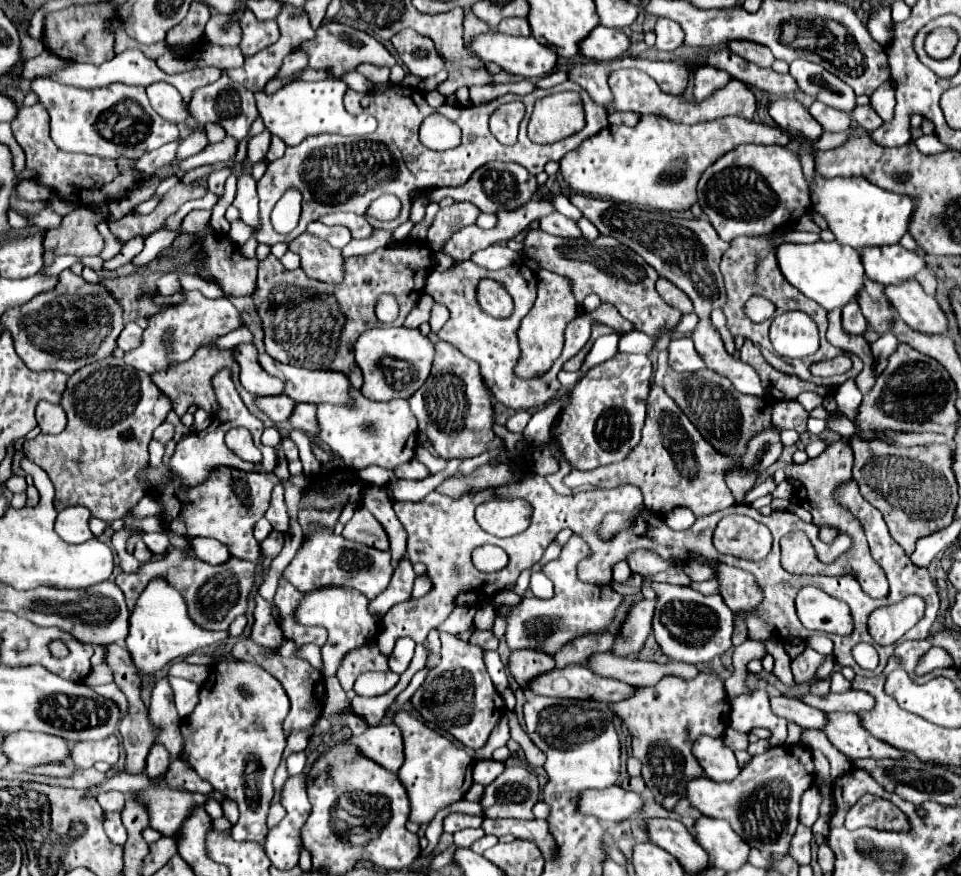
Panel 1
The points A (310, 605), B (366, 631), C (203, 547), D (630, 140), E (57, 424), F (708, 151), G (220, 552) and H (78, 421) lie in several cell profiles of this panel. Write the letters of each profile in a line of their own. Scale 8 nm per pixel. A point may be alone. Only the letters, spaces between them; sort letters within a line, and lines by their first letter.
A B
C G
D F
E
H

